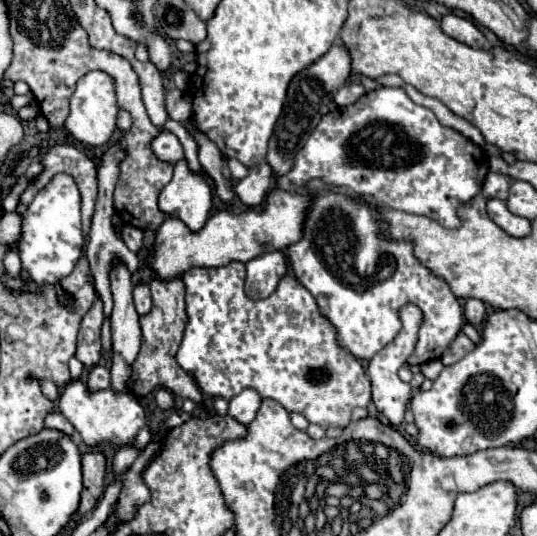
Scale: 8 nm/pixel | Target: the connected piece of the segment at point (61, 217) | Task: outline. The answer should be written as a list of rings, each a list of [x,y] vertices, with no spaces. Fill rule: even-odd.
[[[60,173],[28,205],[26,217],[22,221],[22,239],[18,247],[22,267],[30,273],[32,281],[52,283],[58,287],[58,281],[72,273],[82,253],[82,241],[80,193],[74,179],[66,173]]]

